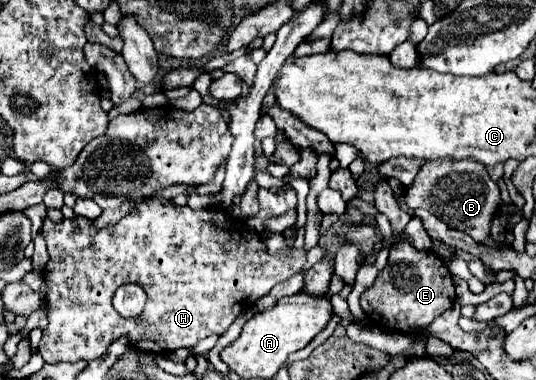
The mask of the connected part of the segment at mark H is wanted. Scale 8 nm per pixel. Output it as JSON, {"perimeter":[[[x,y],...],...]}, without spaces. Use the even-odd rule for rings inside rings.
{"perimeter":[[[165,198],[143,200],[117,224],[101,230],[93,228],[93,222],[83,216],[63,218],[57,224],[43,218],[41,230],[49,250],[49,262],[43,272],[47,284],[45,300],[49,306],[49,324],[43,330],[39,352],[49,364],[95,360],[121,336],[127,336],[135,350],[149,354],[169,354],[179,348],[195,346],[211,334],[223,334],[245,308],[269,294],[269,290],[281,280],[301,272],[307,262],[305,250],[293,250],[283,258],[271,256],[257,232],[247,226],[239,228],[237,220],[221,208],[193,210],[189,206],[175,206]],[[129,282],[143,286],[147,292],[145,310],[135,318],[123,318],[111,304],[115,290]]]}

